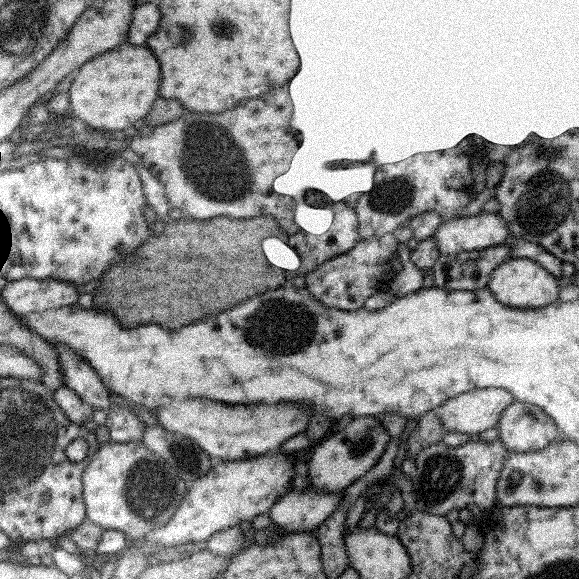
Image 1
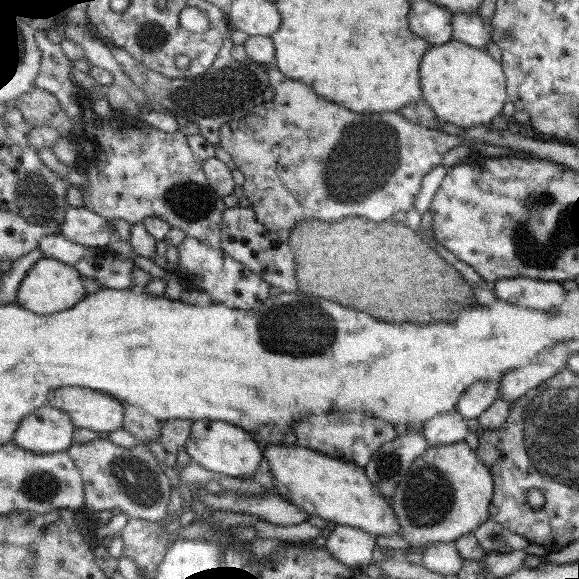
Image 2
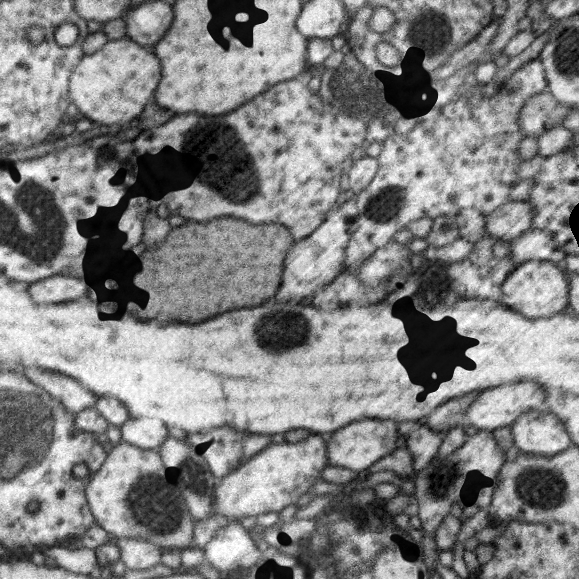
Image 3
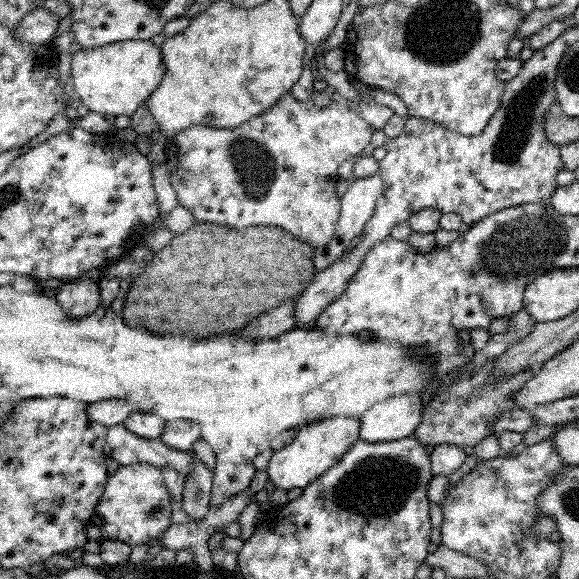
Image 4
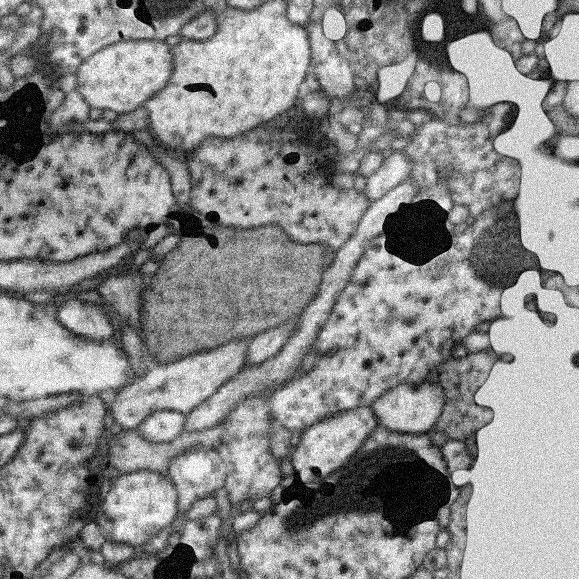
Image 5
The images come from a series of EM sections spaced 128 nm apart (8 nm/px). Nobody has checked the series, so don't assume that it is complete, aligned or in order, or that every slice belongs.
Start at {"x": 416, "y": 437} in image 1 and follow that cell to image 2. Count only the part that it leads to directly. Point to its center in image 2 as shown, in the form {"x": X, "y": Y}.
{"x": 145, "y": 427}

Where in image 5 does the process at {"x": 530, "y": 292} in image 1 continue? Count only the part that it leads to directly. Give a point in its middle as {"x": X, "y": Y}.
{"x": 577, "y": 291}

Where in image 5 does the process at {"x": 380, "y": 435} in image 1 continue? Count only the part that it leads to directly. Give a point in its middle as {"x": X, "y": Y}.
{"x": 414, "y": 409}

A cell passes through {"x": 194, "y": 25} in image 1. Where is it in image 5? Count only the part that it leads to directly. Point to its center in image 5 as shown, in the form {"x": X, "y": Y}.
{"x": 251, "y": 70}

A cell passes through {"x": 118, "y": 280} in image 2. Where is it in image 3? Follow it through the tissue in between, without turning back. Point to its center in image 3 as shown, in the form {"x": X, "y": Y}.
{"x": 538, "y": 245}

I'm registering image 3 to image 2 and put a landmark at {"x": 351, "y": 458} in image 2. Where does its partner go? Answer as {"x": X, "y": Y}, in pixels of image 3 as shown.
{"x": 227, "y": 458}

